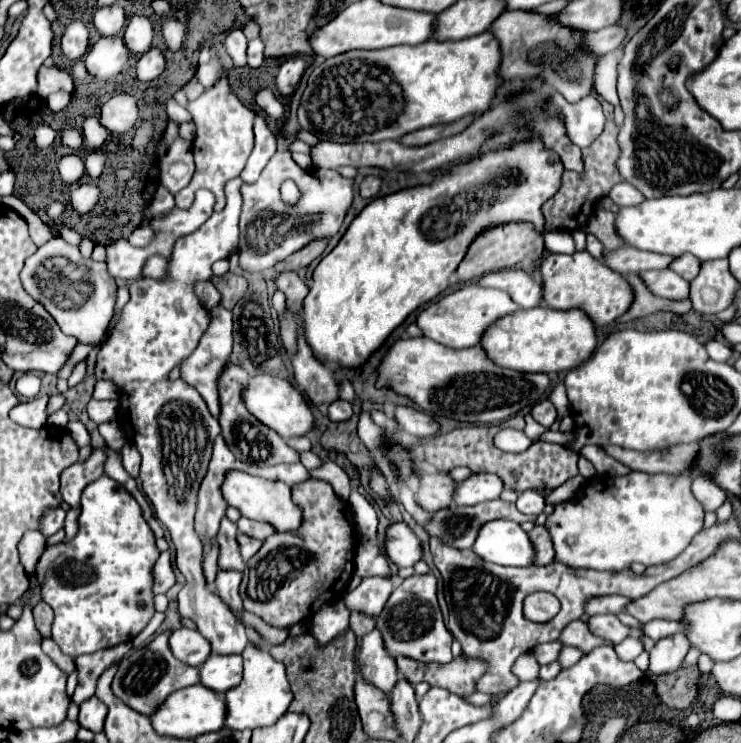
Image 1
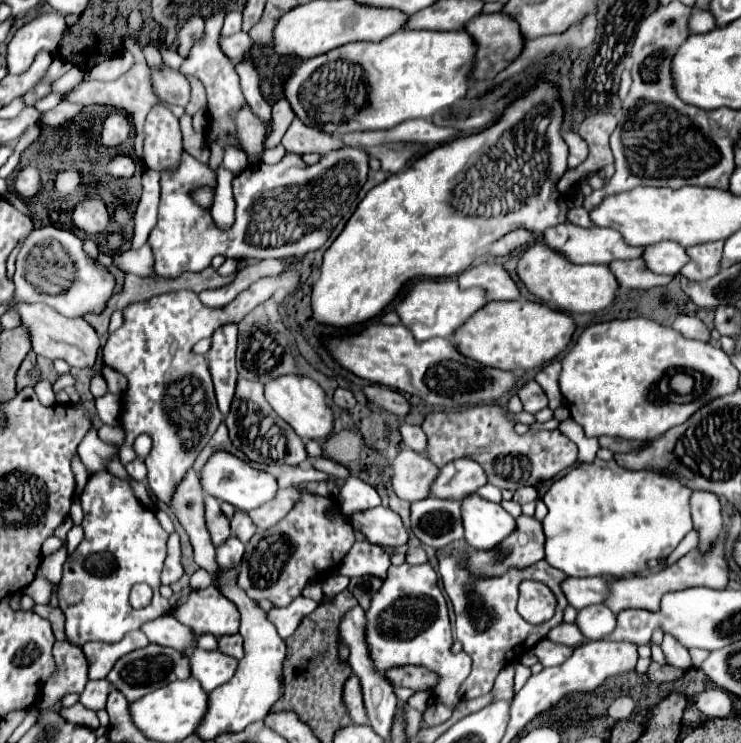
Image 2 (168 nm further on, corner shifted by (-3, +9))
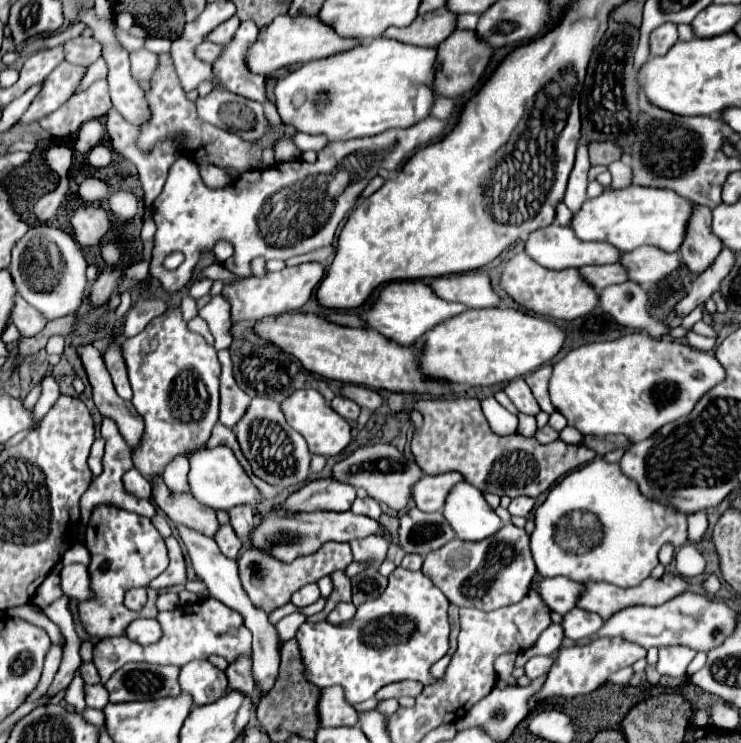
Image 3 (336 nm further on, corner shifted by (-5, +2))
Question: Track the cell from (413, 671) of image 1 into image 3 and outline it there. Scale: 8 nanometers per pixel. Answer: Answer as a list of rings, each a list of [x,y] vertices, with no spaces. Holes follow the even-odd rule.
[[[393,682],[393,686],[385,686],[385,690],[379,690],[375,696],[379,700],[385,700],[385,698],[401,698],[401,696],[417,696],[421,694],[421,688],[423,684],[419,682]]]

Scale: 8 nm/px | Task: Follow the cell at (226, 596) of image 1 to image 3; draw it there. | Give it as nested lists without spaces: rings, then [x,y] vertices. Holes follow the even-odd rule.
[[[225,524],[225,526],[219,528],[219,532],[217,532],[217,536],[215,536],[215,542],[217,542],[217,546],[221,548],[221,552],[223,552],[227,558],[237,560],[239,550],[241,550],[241,540],[233,534],[233,528],[231,528],[229,524]]]

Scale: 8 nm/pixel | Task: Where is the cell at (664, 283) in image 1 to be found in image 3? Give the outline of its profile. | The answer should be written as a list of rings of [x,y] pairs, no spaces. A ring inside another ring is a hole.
[[[605,264],[605,266],[583,266],[579,268],[583,278],[601,292],[605,286],[629,282],[629,276],[625,276],[625,268],[621,264]]]

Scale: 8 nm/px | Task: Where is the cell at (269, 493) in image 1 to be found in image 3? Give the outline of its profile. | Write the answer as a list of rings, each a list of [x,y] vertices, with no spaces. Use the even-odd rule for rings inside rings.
[[[217,446],[213,450],[207,450],[207,448],[195,450],[189,456],[189,464],[191,464],[191,470],[189,470],[191,494],[205,506],[211,506],[215,510],[231,510],[233,506],[245,506],[245,504],[257,508],[263,502],[261,492],[245,474],[243,466],[227,446]]]

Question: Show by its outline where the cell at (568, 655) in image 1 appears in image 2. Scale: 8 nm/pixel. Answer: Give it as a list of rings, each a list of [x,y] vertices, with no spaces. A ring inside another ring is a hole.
[[[543,639],[541,643],[537,643],[533,649],[531,649],[537,657],[537,661],[543,665],[543,667],[551,667],[551,665],[561,665],[569,655],[571,655],[571,647],[567,645],[557,645],[549,639]]]

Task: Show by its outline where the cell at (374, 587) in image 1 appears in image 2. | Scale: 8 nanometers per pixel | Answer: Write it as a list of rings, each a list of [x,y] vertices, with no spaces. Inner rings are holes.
[[[365,539],[365,541],[357,541],[351,547],[351,551],[343,557],[339,571],[347,577],[379,575],[381,579],[385,579],[389,565],[391,561],[389,561],[387,549],[381,545],[373,545]]]

